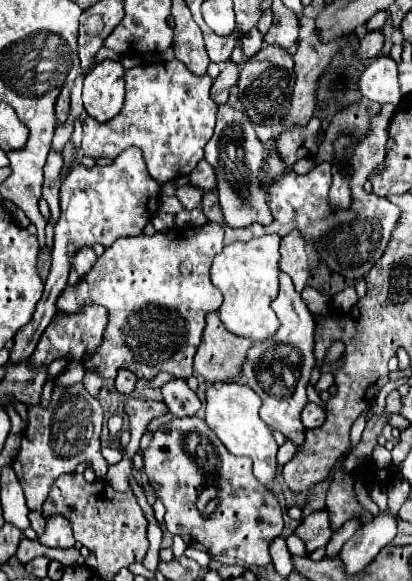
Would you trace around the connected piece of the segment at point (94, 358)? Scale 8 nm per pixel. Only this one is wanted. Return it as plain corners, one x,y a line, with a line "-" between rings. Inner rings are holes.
206,223
200,227
174,227
158,231
154,235
120,237
114,245
106,247
104,255
98,257
92,271
84,275
76,285
68,285
58,297
58,309
66,313
78,313
86,305
102,305
108,311
108,325
102,335
100,347
94,353
84,355
84,367
96,371
104,379
116,379
120,369
132,371
138,379
152,379
166,371
178,379
192,377
192,361
202,331
206,325
206,313
216,311
222,305
222,293
210,281
212,259
224,249
224,227

